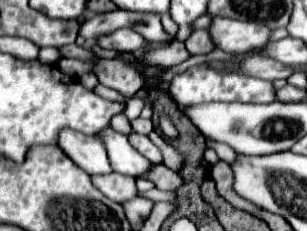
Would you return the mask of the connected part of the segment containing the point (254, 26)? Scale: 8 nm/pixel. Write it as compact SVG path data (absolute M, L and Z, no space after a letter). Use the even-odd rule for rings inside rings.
M215 17L209 29L213 33L213 43L217 45L217 49L225 53L245 53L261 49L269 43L271 37L271 29L267 25L225 17Z

